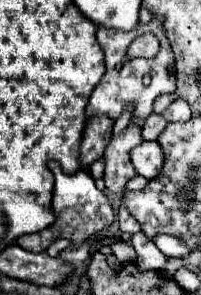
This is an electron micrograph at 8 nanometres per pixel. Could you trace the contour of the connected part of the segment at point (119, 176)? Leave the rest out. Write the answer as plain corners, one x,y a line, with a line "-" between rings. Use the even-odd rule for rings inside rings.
129,123
119,135
111,139
105,149
105,187
111,193
123,193
125,183
135,177
135,167
131,165
129,151
143,141
141,125

